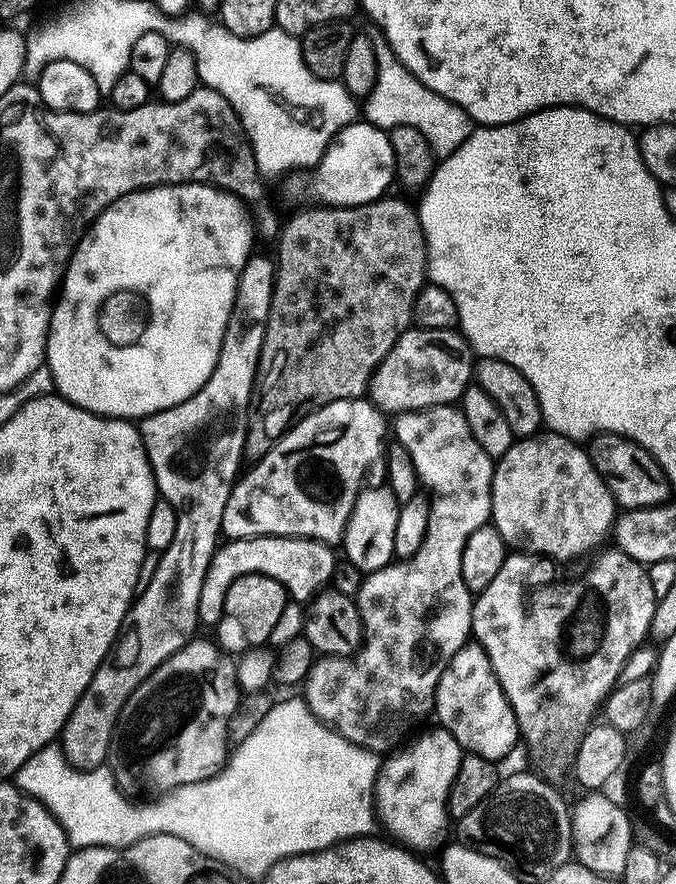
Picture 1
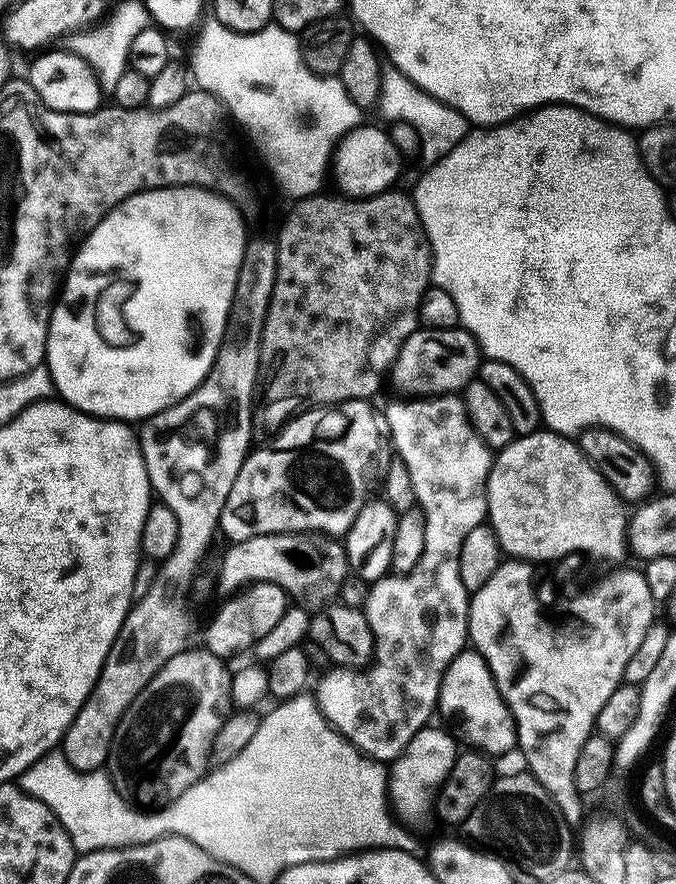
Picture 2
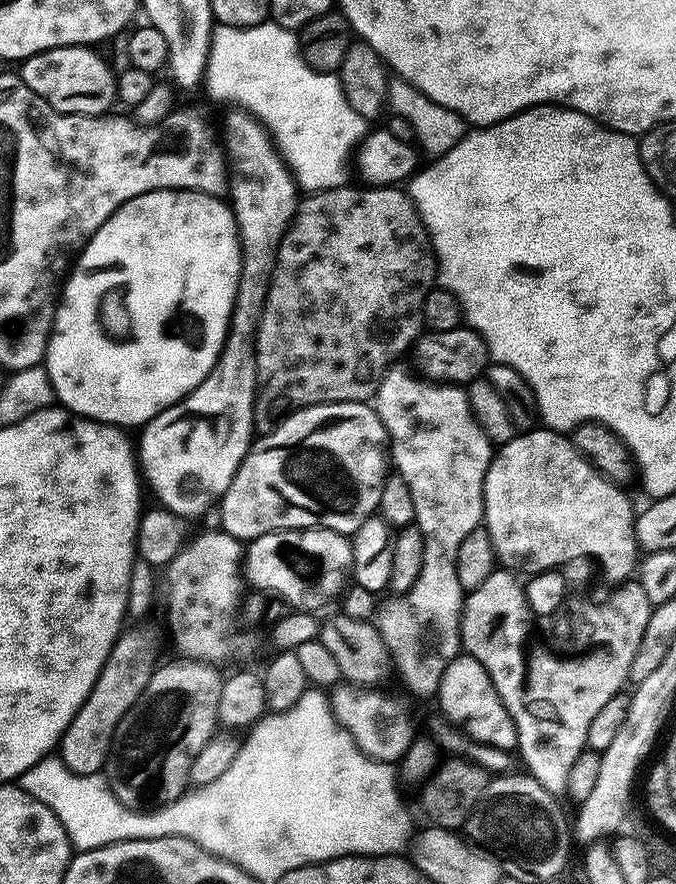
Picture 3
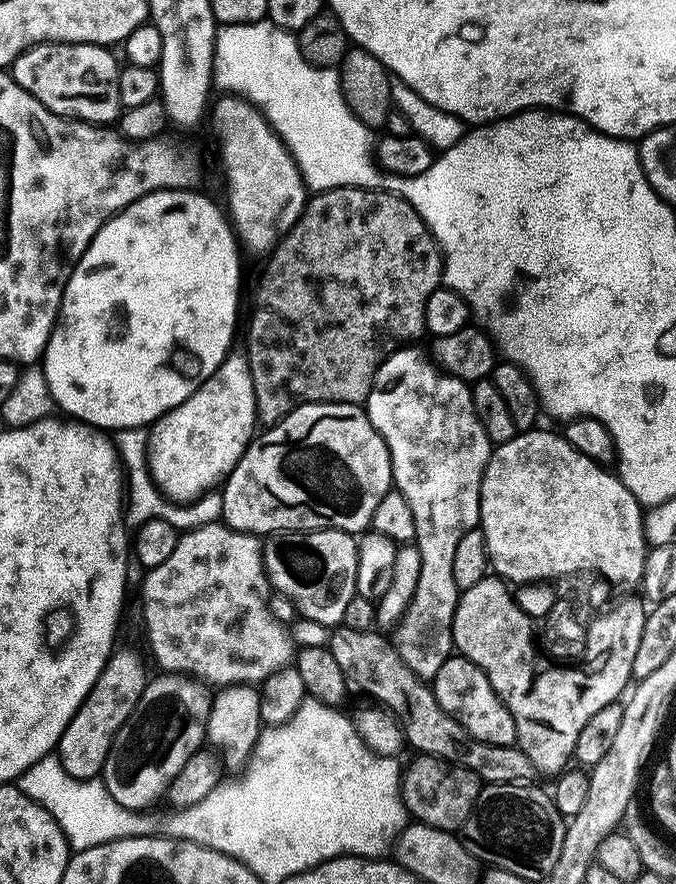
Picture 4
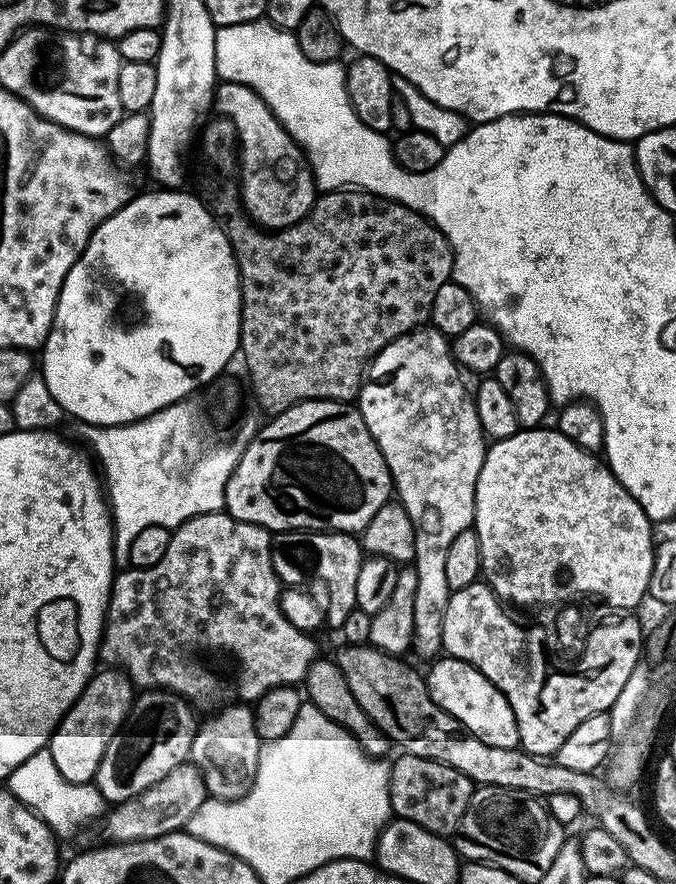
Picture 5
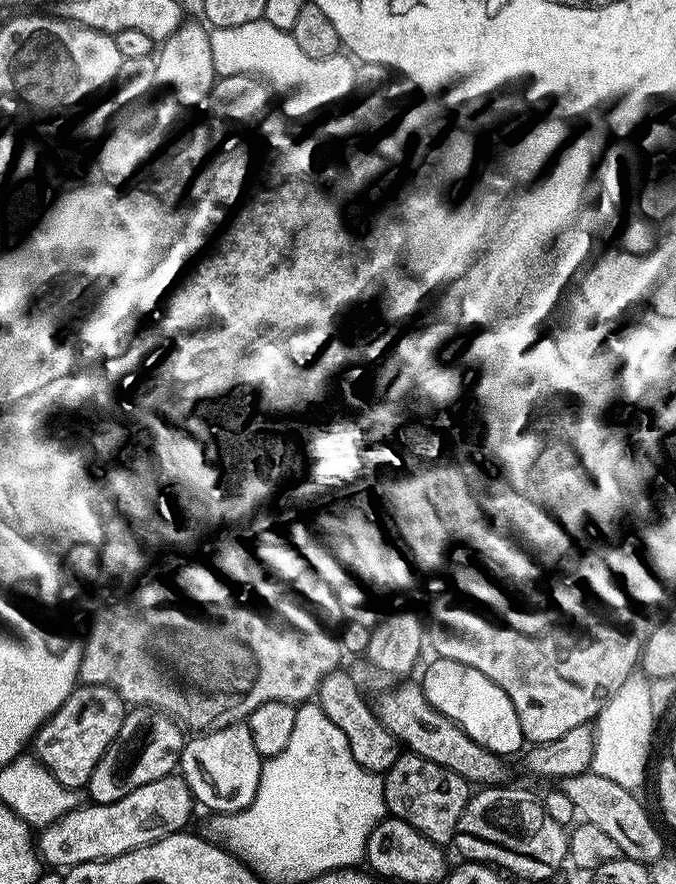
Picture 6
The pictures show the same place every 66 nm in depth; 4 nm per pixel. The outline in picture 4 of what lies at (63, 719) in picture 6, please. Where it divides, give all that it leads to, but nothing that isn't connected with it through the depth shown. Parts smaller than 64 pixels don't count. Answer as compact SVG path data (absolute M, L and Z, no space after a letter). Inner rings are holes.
M113 651L102 670L102 674L98 674L98 682L94 682L90 694L86 694L82 706L76 711L74 718L70 718L70 722L60 739L58 755L66 774L70 774L76 780L94 780L103 773L110 746L114 742L118 730L126 722L126 718L130 718L144 685L148 683L149 679L149 673L144 673L143 662L134 653Z

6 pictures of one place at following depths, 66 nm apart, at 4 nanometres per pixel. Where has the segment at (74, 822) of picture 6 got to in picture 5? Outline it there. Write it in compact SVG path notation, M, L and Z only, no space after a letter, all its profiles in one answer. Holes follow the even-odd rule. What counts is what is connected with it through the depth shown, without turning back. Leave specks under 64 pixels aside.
M184 761L140 796L113 805L101 823L103 839L109 843L132 843L138 840L153 840L155 837L165 836L166 833L181 831L187 827L190 818L207 798L201 772L189 761Z

